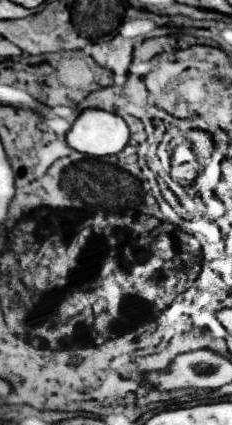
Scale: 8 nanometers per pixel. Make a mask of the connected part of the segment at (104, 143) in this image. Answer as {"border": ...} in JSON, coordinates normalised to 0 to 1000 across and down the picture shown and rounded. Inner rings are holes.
{"border":[[[422,254],[353,259],[284,315],[302,348],[388,367],[509,362],[552,339],[552,325],[560,311],[534,278]]]}

